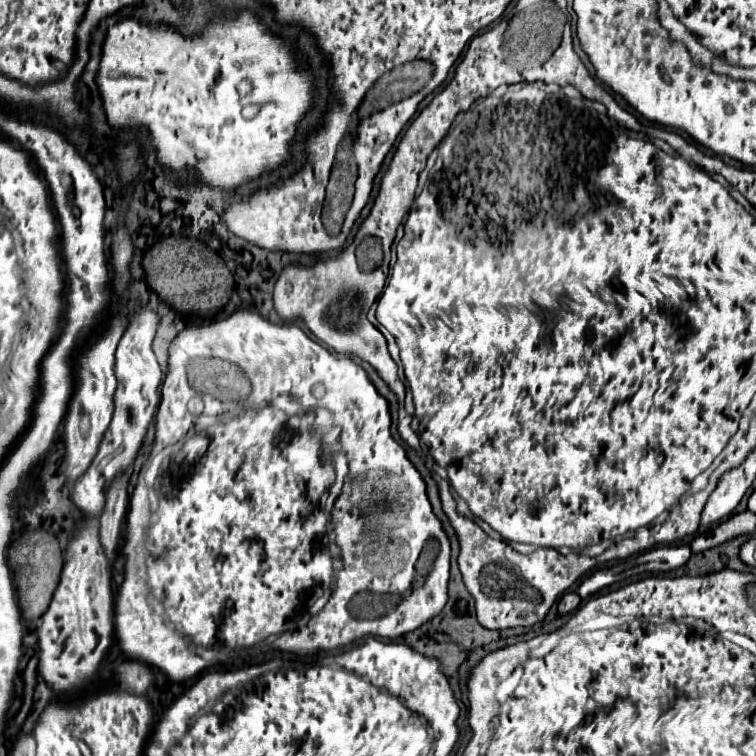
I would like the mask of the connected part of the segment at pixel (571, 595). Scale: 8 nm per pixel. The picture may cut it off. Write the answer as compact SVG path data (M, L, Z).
M567 592L561 600L559 600L559 614L573 614L581 604L581 598L577 592Z

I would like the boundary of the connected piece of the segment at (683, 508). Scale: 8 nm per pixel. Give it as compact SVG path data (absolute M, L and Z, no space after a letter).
M725 450L727 456L725 456L725 462L713 472L711 476L711 482L707 484L707 488L697 494L697 496L691 496L687 498L685 502L681 502L679 506L675 506L675 510L669 512L669 518L667 522L655 530L655 532L643 532L643 538L625 538L623 540L623 556L621 558L627 558L631 554L635 554L637 550L647 550L647 548L653 548L655 544L673 544L677 540L683 540L685 536L693 534L697 528L699 528L699 516L701 516L701 510L707 502L707 496L713 492L713 488L717 486L717 480L721 474L725 474L727 470L735 468L739 464L739 458L731 460L731 454L735 454L737 450Z

